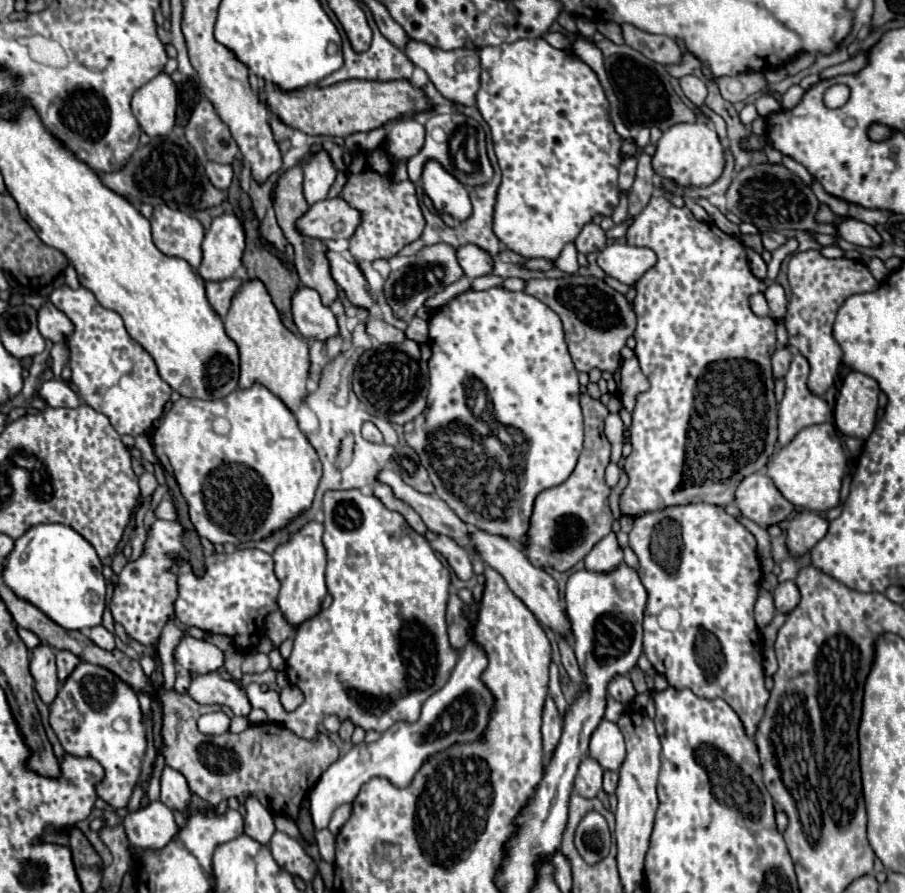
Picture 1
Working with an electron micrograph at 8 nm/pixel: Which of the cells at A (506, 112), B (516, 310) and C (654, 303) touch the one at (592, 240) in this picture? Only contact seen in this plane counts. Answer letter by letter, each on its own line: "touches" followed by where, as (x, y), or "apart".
A: touches (581, 230)
B: apart
C: apart

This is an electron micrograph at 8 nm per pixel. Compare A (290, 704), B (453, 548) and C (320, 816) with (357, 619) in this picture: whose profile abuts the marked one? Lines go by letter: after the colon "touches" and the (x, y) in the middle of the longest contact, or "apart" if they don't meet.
A: touches (302, 697)
B: touches (449, 569)
C: touches (424, 700)

